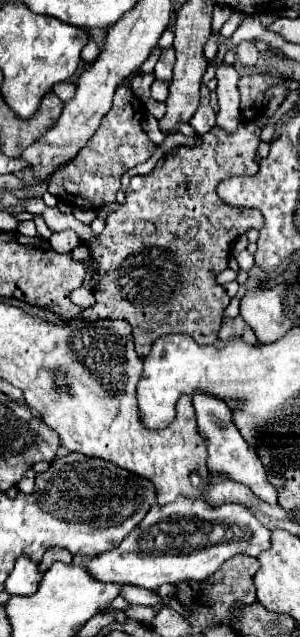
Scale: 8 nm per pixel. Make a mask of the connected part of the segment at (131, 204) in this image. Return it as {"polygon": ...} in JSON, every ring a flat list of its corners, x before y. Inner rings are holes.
{"polygon":[[252,122,240,124,234,132,226,132,222,128,212,128,208,134,198,136,192,148,184,146,174,156,166,156,160,168,154,168,146,176,134,176,126,190,126,202,106,218,106,228,94,235,90,225,86,225,73,214,62,214,58,208,48,208,40,198,30,198,24,202,26,210,42,216,52,232,72,229,82,243,88,244,92,258,98,262,100,280,92,288,96,296,96,304,92,308,82,310,82,318,88,322,96,320,126,320,132,326,134,346,140,358,144,358,152,342,164,334,190,334,198,344,214,344,218,340,218,330,222,324,222,312,230,304,230,296,224,292,220,284,214,282,214,276,220,274,226,266,226,254,230,258,232,242,246,234,246,230,260,230,264,220,258,210,240,210,226,206,218,194,216,186,220,180,236,176,236,174,256,174,256,148,260,144,260,128]]}

